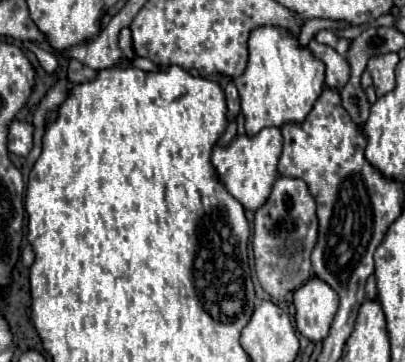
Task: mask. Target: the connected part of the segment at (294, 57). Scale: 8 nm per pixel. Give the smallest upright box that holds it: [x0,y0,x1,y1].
[235,27,325,137]

